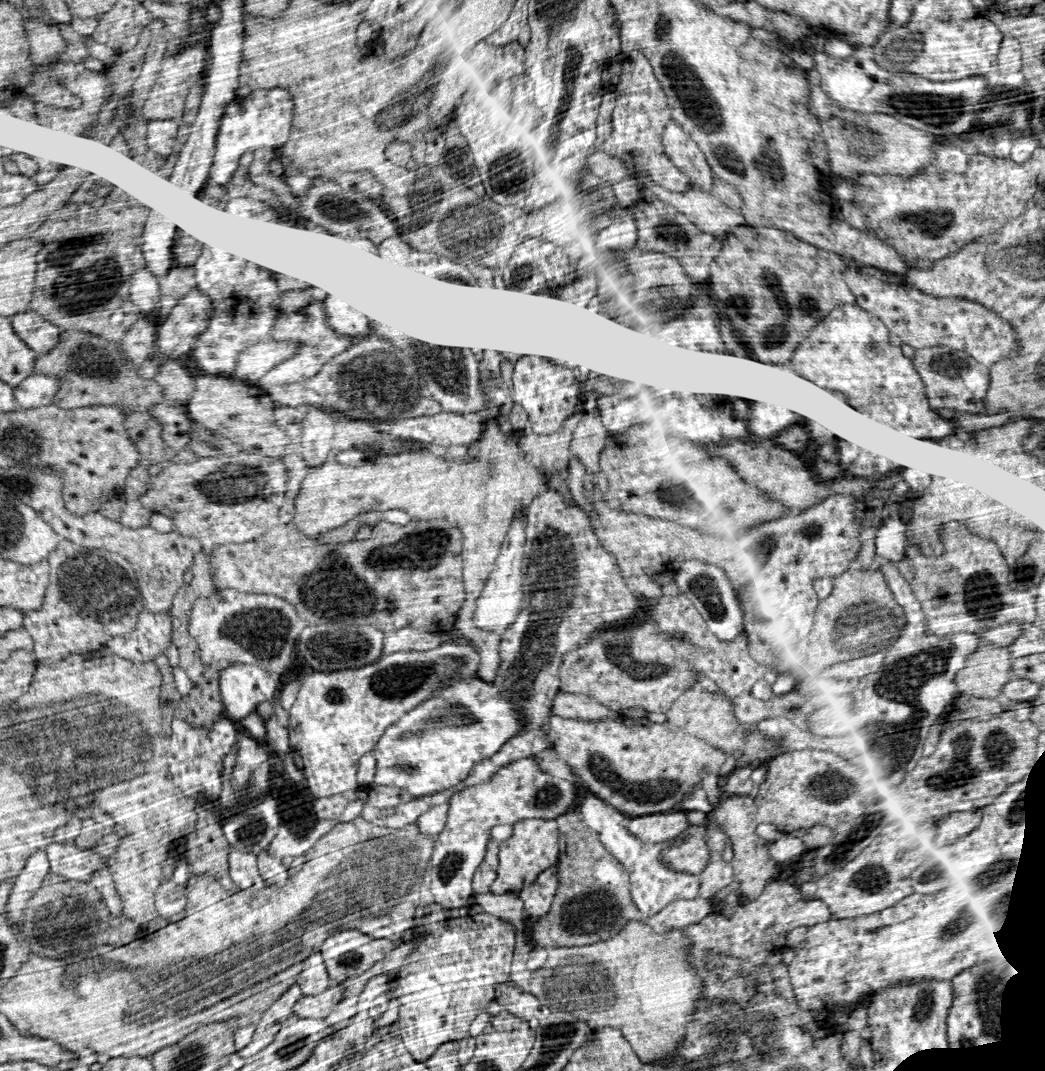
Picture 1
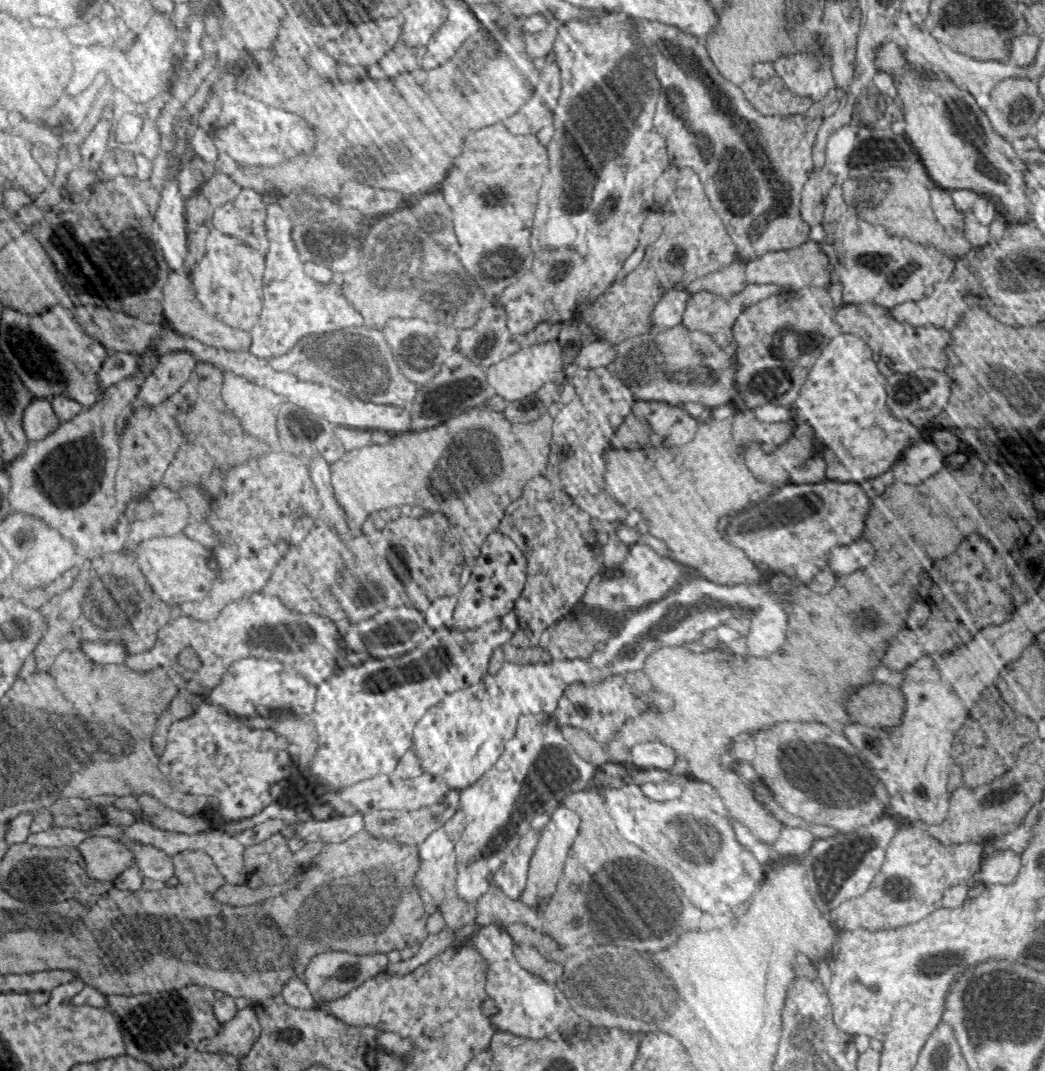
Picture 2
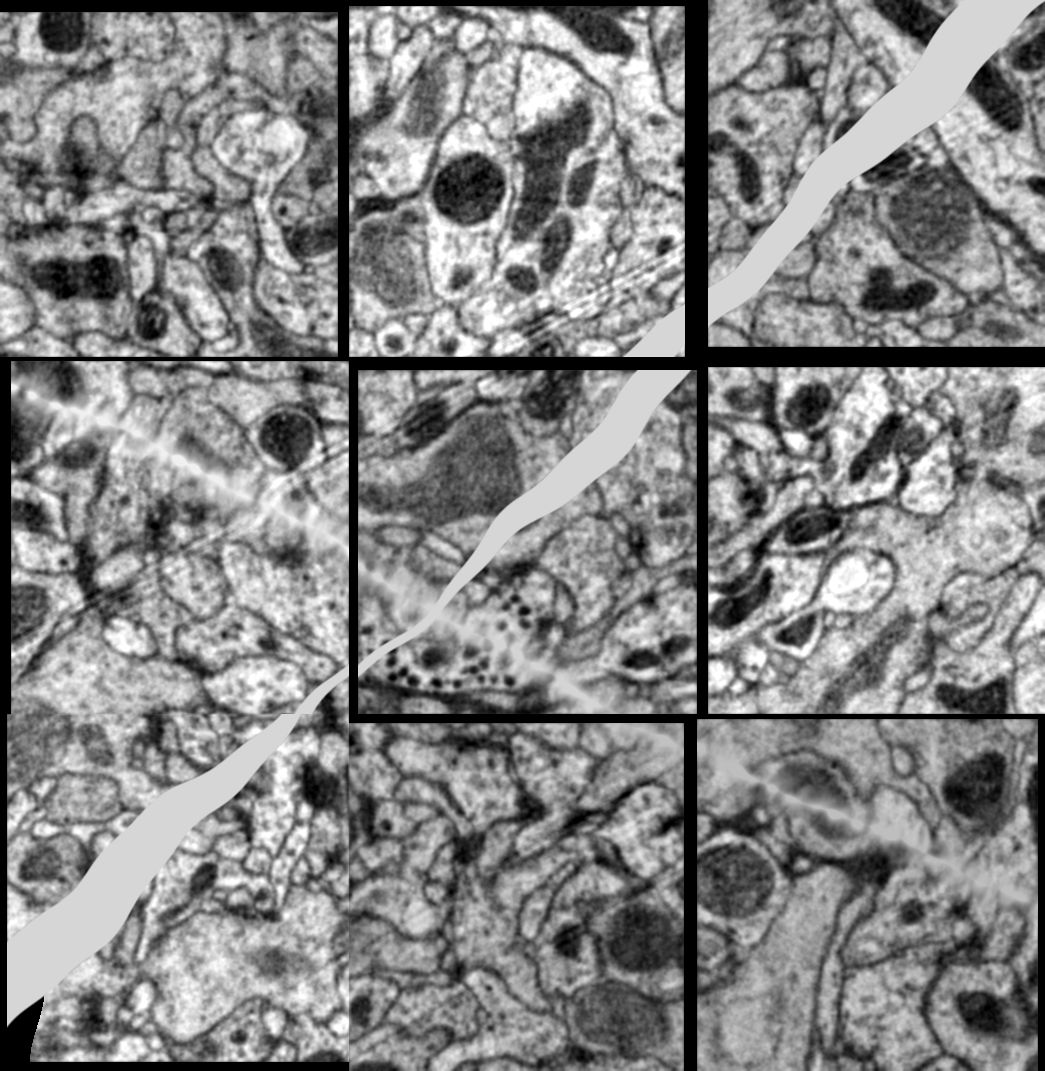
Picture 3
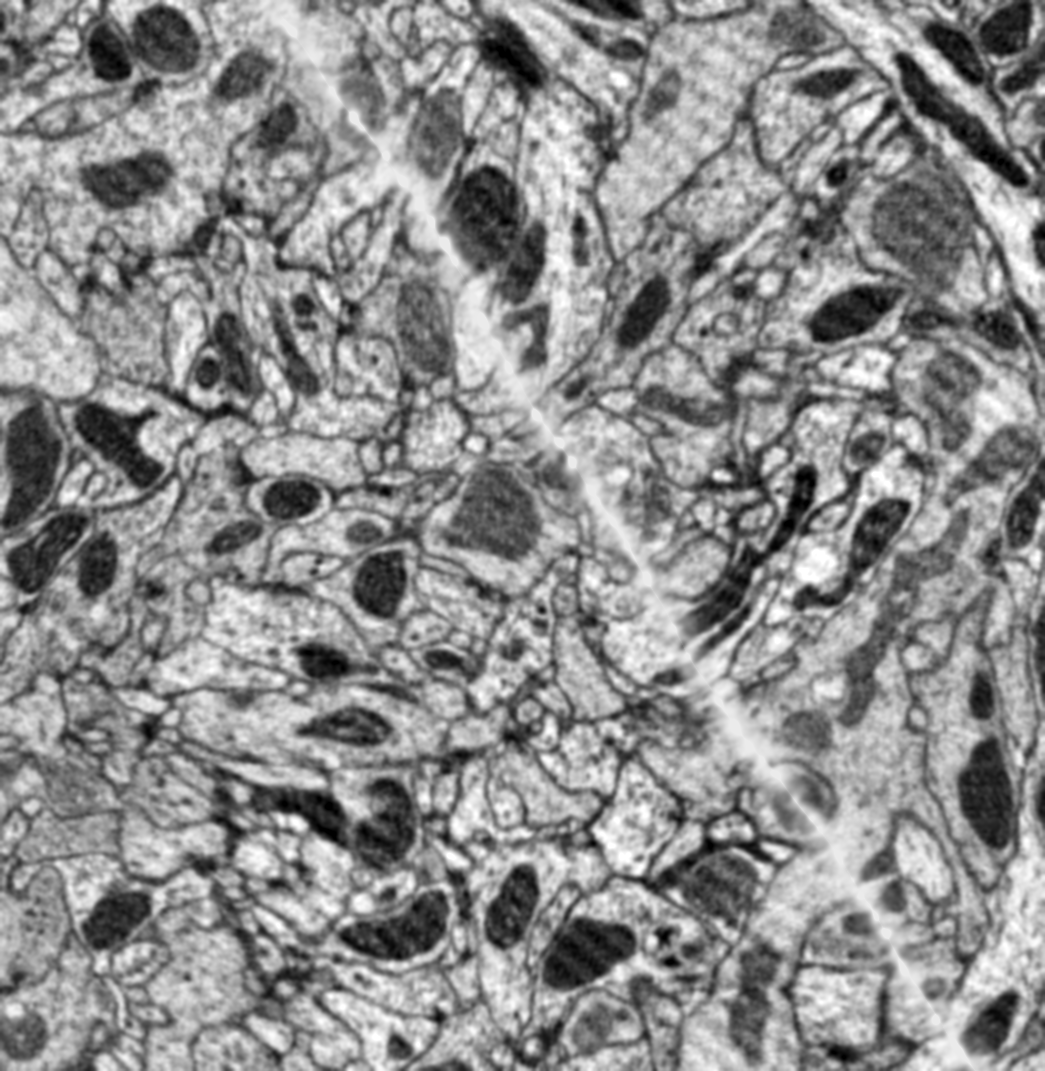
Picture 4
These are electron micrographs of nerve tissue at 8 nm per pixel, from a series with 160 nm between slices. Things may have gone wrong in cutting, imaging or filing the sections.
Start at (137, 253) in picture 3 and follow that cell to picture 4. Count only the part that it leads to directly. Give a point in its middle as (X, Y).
(187, 330)

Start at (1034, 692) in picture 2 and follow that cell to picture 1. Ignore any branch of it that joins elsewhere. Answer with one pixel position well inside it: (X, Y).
(985, 671)

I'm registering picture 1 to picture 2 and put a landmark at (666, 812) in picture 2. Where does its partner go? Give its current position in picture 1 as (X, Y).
(655, 848)

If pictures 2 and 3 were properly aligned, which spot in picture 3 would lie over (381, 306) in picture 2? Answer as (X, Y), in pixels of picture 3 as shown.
(354, 296)

